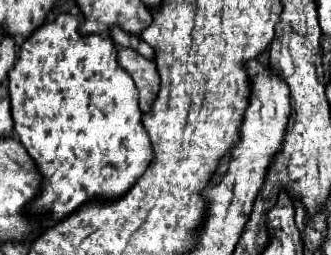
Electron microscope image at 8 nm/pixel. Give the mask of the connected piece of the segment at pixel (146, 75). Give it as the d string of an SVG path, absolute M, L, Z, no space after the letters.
M118 48L118 64L132 76L136 90L138 90L138 102L140 110L150 110L156 92L158 92L158 70L152 60L140 56L136 50L130 48Z

